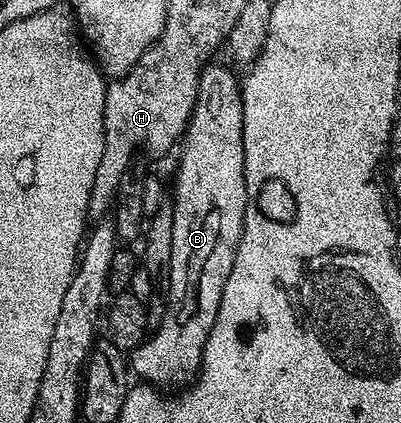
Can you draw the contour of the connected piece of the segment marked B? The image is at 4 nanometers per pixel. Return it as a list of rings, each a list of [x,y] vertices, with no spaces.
[[[205,64],[200,71],[200,86],[196,92],[196,102],[192,108],[192,117],[188,120],[187,128],[184,131],[182,140],[178,145],[180,153],[180,166],[176,169],[176,186],[170,189],[170,198],[173,202],[173,247],[171,248],[169,277],[166,286],[166,300],[164,317],[157,329],[151,330],[150,336],[141,341],[130,353],[130,369],[137,373],[141,382],[153,387],[164,387],[160,385],[180,385],[184,387],[195,378],[200,372],[200,360],[206,347],[206,339],[214,327],[214,319],[218,319],[218,307],[222,303],[222,291],[226,287],[226,279],[230,279],[230,271],[234,267],[234,255],[238,251],[240,236],[244,230],[244,218],[249,212],[248,196],[248,177],[244,171],[244,98],[242,96],[242,85],[230,70],[224,65]]]

